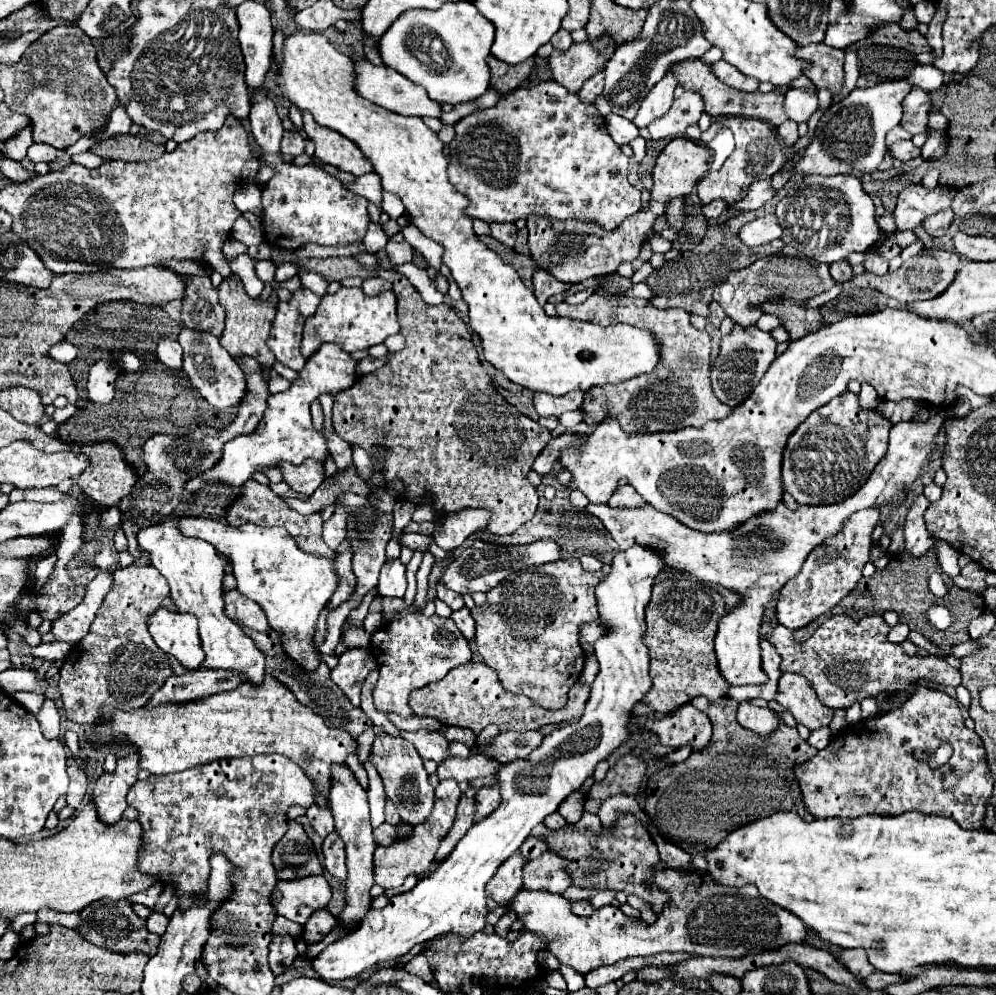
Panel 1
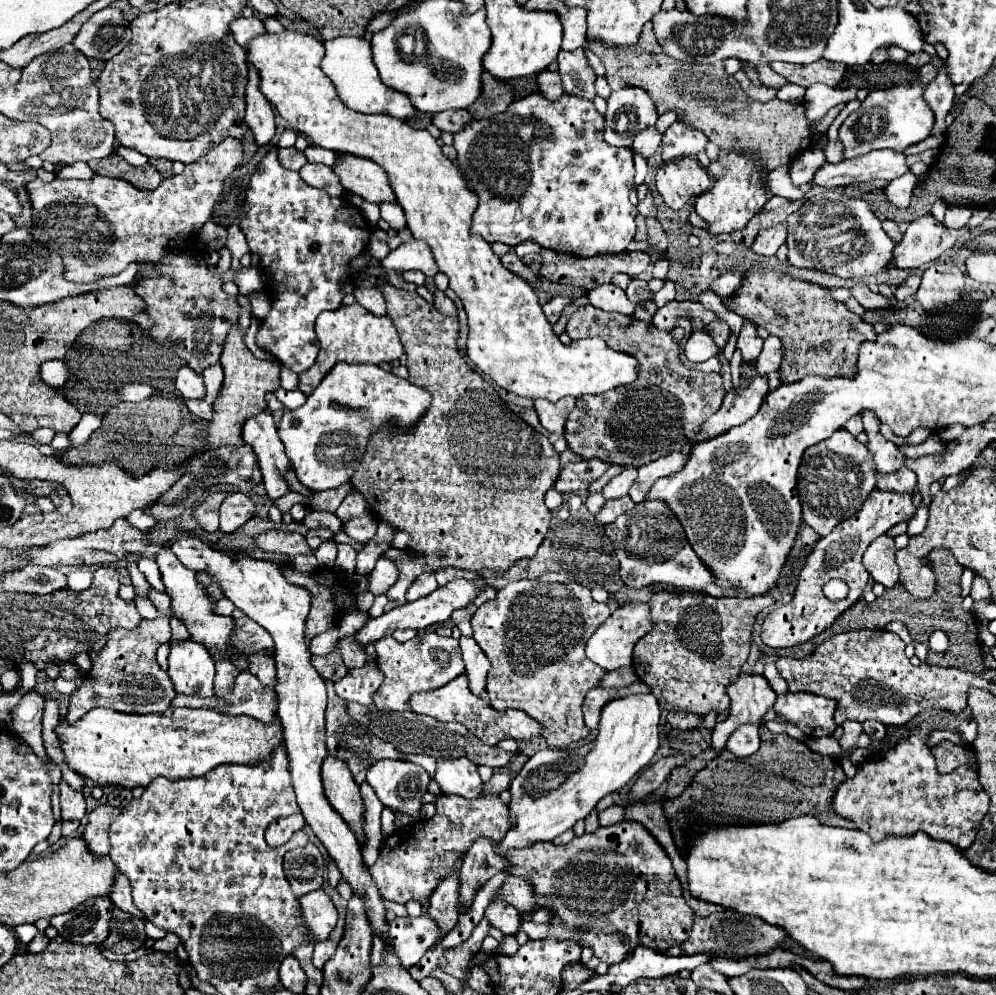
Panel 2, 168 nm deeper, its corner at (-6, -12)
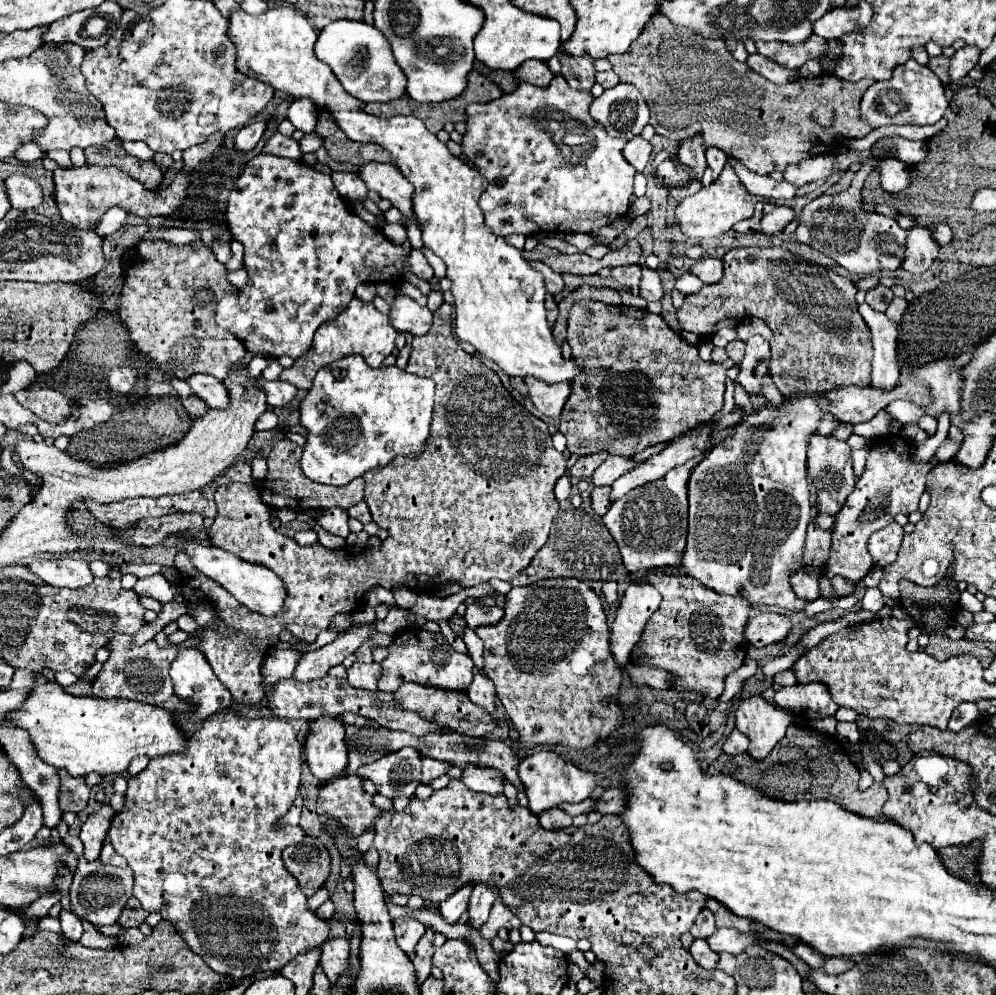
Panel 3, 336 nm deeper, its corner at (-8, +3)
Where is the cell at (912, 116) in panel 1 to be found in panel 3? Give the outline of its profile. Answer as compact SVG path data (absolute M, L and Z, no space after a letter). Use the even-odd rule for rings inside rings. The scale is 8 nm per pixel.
M961 48L951 56L951 64L949 64L949 84L961 80L963 76L967 76L967 72L975 66L979 58L979 50L977 48Z

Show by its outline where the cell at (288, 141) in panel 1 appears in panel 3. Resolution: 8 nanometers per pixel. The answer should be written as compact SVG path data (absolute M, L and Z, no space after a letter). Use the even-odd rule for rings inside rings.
M275 132L263 152L269 152L269 154L275 154L275 156L281 156L281 158L291 158L291 160L299 160L301 158L301 148L299 148L299 142L293 140L291 136L283 136L279 132Z

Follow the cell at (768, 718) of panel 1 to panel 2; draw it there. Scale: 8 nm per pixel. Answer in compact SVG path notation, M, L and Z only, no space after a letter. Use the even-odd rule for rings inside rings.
M743 725L739 727L727 741L725 749L729 753L733 753L737 759L747 759L751 757L761 745L761 739L759 739L759 731L755 725Z

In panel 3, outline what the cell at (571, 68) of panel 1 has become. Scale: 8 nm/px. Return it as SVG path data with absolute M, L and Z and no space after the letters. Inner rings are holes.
M527 60L523 66L519 66L515 70L515 76L521 82L529 82L535 86L549 86L551 80L555 78L555 74L549 70L547 62L541 62L541 60Z

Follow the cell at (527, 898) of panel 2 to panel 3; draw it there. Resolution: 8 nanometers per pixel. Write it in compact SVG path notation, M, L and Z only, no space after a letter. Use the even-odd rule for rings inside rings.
M475 884L475 890L471 894L471 900L469 900L469 920L475 928L479 928L487 916L489 916L489 908L493 906L497 898L497 890L489 884Z

